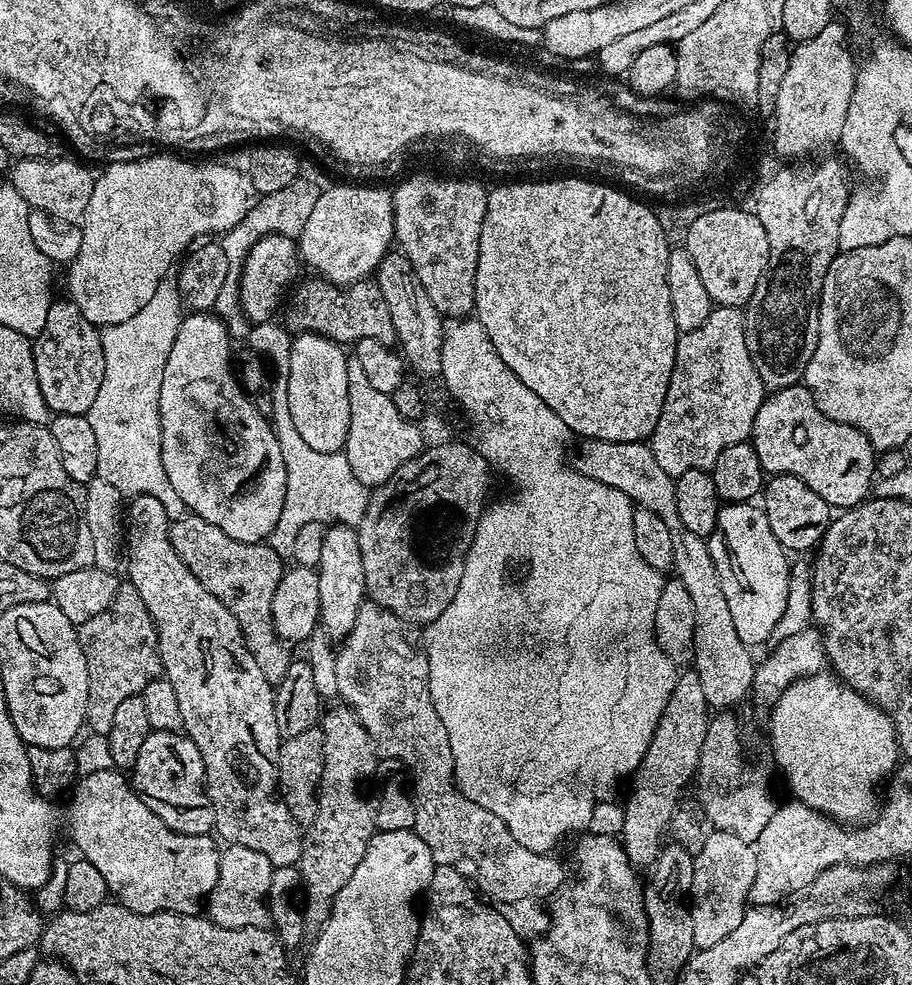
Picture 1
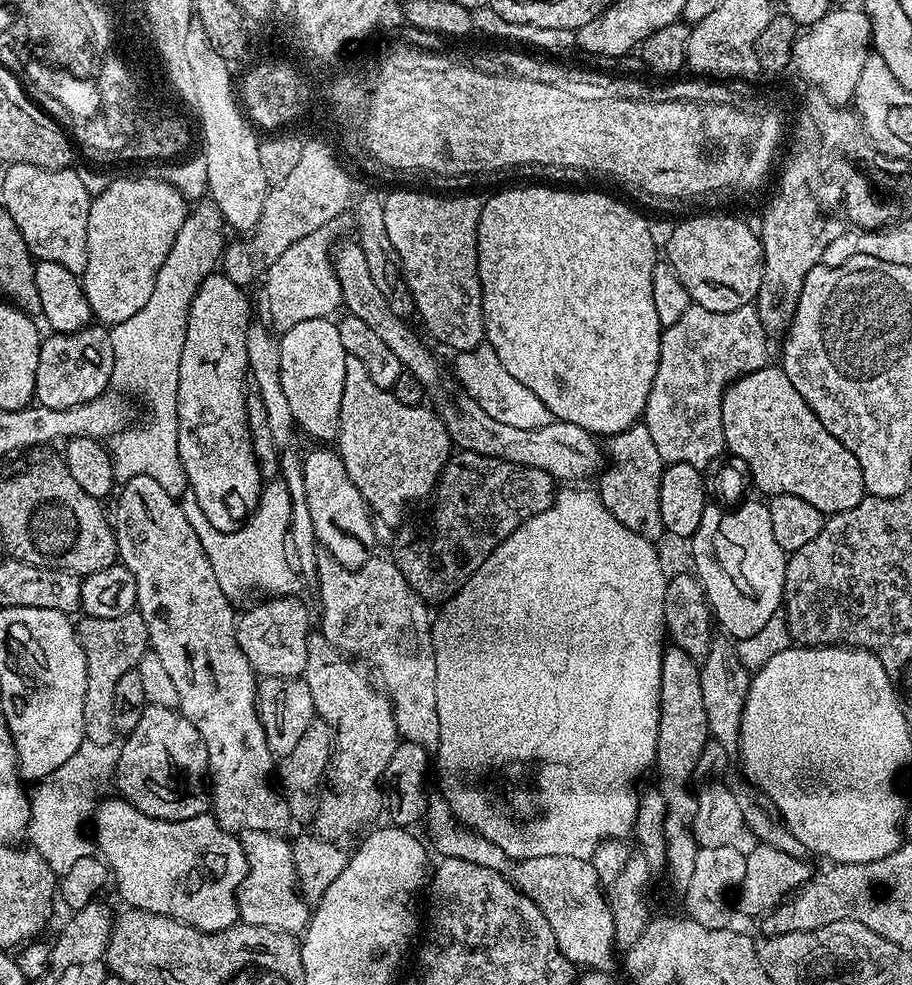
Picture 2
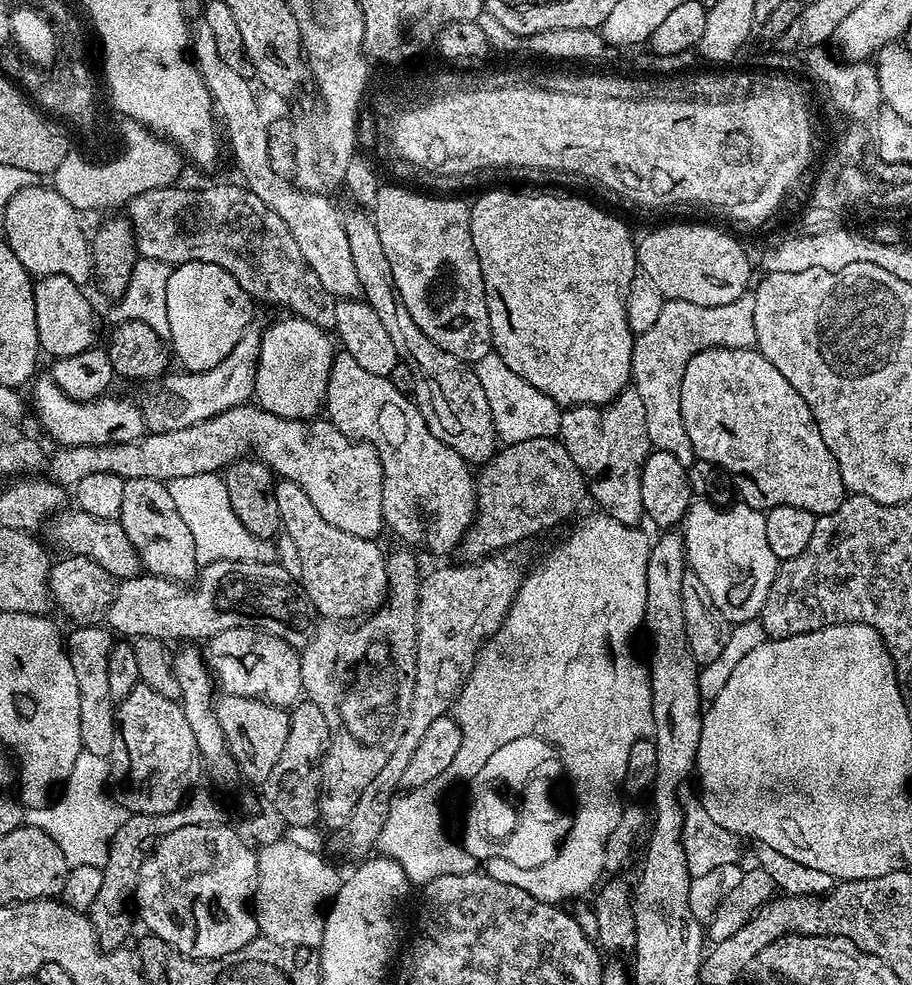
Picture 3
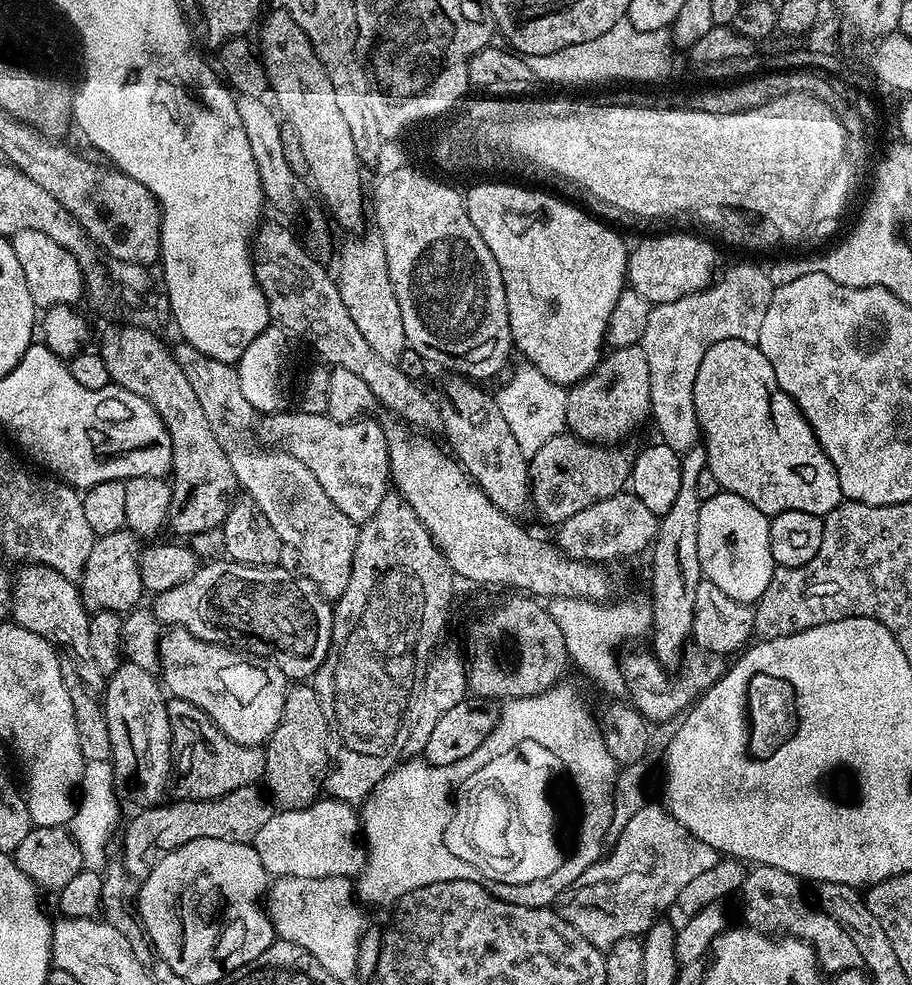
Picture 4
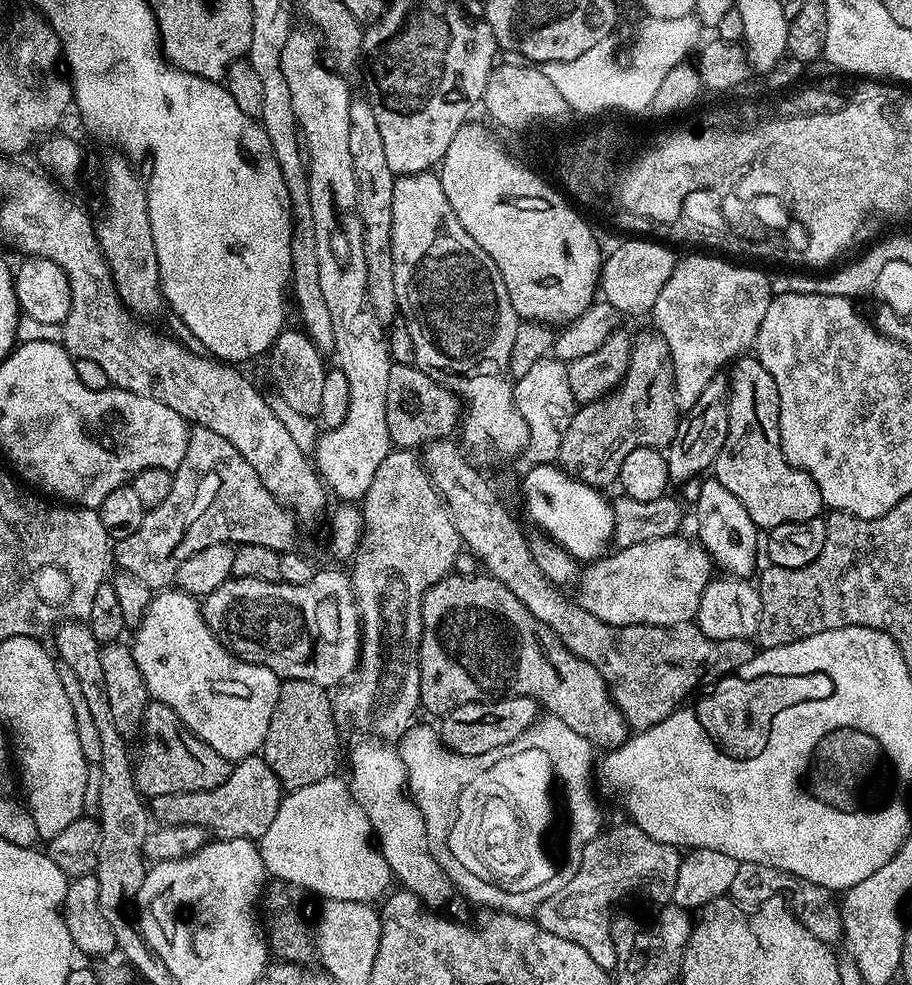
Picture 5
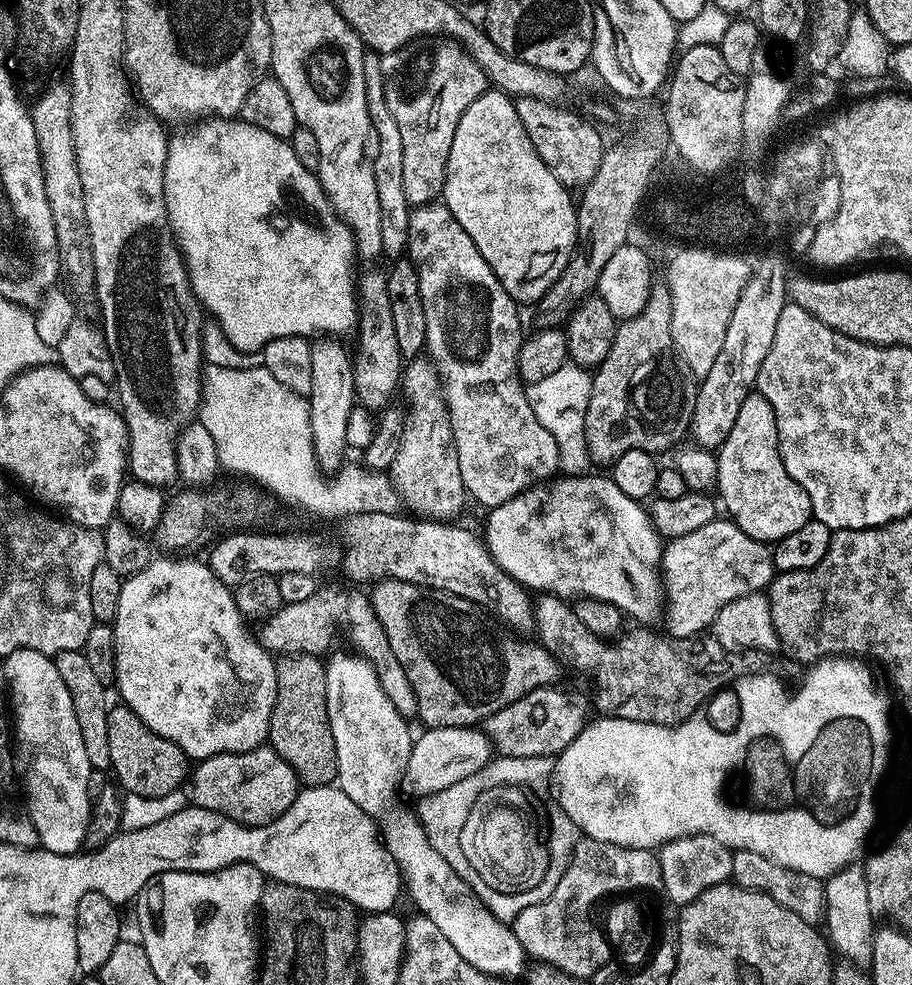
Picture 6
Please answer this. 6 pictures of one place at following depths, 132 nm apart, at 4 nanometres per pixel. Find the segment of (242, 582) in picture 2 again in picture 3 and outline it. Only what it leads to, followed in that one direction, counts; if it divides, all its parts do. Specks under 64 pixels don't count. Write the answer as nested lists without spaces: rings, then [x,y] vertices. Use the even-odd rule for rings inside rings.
[[[176,490],[173,491],[172,497],[174,498],[174,506],[178,506],[178,514],[182,514],[186,526],[190,526],[190,535],[194,538],[194,554],[196,555],[197,565],[203,566],[223,560],[245,560],[246,562],[271,564],[277,559],[275,543],[263,536],[255,536],[240,521],[238,514],[234,514],[234,510],[230,506],[230,494],[226,494],[222,490],[216,490],[216,492],[179,492],[179,490]]]

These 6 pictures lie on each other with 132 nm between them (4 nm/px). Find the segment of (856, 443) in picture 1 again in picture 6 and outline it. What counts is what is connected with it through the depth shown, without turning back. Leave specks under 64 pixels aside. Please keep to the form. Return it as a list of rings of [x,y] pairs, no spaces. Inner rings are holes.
[[[755,390],[749,392],[746,402],[742,402],[742,410],[738,410],[738,418],[734,418],[734,427],[724,439],[724,443],[720,445],[716,461],[718,474],[715,487],[720,488],[719,499],[722,501],[723,511],[725,508],[728,511],[725,513],[743,532],[750,534],[750,538],[775,542],[786,538],[786,534],[794,534],[794,530],[806,526],[806,522],[813,519],[810,498],[806,490],[802,490],[802,486],[798,486],[798,482],[794,482],[794,478],[786,474],[786,466],[780,457],[778,426],[774,418],[774,410],[760,392]]]

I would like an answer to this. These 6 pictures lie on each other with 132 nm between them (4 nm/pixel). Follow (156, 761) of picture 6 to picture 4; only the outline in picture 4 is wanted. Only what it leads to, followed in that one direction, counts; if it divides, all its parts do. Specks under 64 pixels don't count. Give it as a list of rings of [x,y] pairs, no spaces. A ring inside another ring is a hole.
[[[172,696],[166,706],[172,731],[172,766],[174,769],[175,795],[181,800],[213,800],[239,788],[253,787],[264,774],[264,748],[234,742],[198,706]]]

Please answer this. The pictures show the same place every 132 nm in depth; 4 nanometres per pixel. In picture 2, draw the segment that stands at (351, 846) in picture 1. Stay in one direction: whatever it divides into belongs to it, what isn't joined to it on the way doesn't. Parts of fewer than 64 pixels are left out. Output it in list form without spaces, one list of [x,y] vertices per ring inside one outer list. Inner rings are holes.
[[[309,631],[308,657],[302,679],[306,686],[310,686],[310,698],[314,698],[317,717],[328,721],[334,733],[332,757],[328,763],[324,787],[320,789],[320,809],[314,821],[315,835],[322,837],[323,840],[344,842],[347,836],[352,836],[355,832],[363,833],[373,823],[371,820],[379,812],[381,815],[385,807],[382,781],[386,766],[390,762],[390,754],[394,754],[398,743],[396,723],[391,702],[379,687],[374,686],[369,677],[369,681],[364,677],[363,671],[365,672],[365,669],[359,663],[353,662],[334,646],[330,646],[323,632]]]

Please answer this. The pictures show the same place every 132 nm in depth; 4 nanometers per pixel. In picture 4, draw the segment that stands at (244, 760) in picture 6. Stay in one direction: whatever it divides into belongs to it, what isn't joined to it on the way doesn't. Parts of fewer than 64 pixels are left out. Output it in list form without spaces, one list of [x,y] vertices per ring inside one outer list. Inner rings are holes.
[[[259,787],[239,788],[225,796],[219,796],[213,800],[181,800],[173,799],[173,804],[161,802],[155,806],[144,806],[140,812],[128,824],[128,829],[124,832],[124,857],[122,863],[129,876],[143,878],[150,874],[152,867],[159,862],[160,857],[170,848],[176,848],[180,844],[185,844],[191,840],[202,838],[222,838],[230,842],[247,844],[255,841],[255,836],[265,831],[268,826],[268,819],[271,818],[274,808],[269,797],[265,795]]]

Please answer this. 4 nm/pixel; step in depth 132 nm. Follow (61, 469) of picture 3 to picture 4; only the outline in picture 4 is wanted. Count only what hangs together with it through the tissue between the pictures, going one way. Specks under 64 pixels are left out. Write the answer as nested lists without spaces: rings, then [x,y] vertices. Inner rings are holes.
[[[285,410],[271,413],[265,419],[268,421],[264,424],[264,432],[269,445],[279,446],[311,470],[330,502],[334,502],[346,518],[363,522],[382,506],[382,498],[390,491],[388,434],[383,423],[368,419],[372,418],[338,422],[327,414],[319,416]]]

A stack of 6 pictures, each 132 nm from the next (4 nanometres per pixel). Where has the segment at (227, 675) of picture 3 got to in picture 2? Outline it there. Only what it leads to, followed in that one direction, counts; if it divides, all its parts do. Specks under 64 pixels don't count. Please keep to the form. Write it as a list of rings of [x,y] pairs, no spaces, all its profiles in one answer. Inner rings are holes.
[[[292,594],[268,598],[265,604],[256,604],[236,622],[236,637],[242,654],[250,662],[253,672],[265,676],[303,677],[308,657],[308,608]]]

